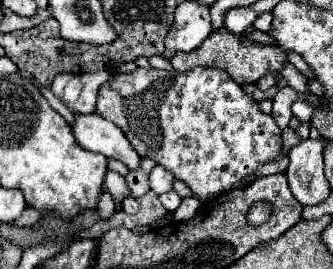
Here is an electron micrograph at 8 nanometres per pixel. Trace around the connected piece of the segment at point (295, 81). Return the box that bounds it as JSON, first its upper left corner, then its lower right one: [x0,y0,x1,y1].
[280,63,308,93]

